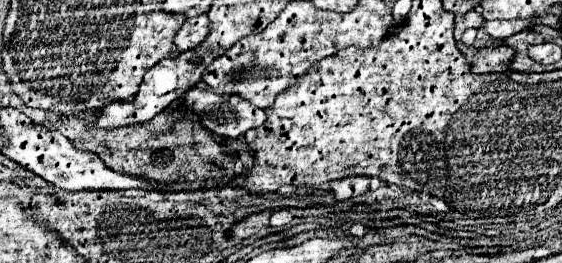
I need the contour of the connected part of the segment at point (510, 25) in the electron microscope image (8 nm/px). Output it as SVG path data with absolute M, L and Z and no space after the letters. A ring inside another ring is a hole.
M519 20L519 22L483 22L481 28L483 28L489 36L505 40L505 38L509 38L509 36L521 32L521 30L527 28L529 24L531 24L531 22L527 22L527 20Z

